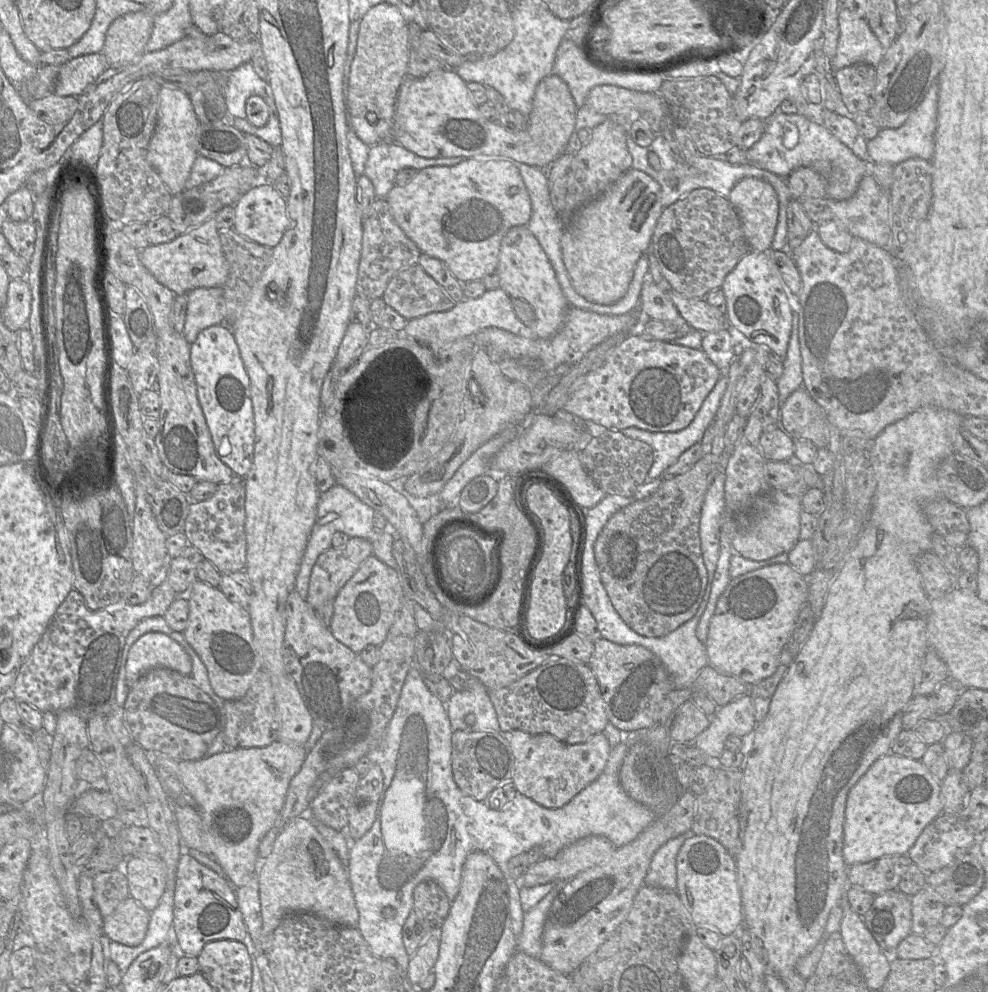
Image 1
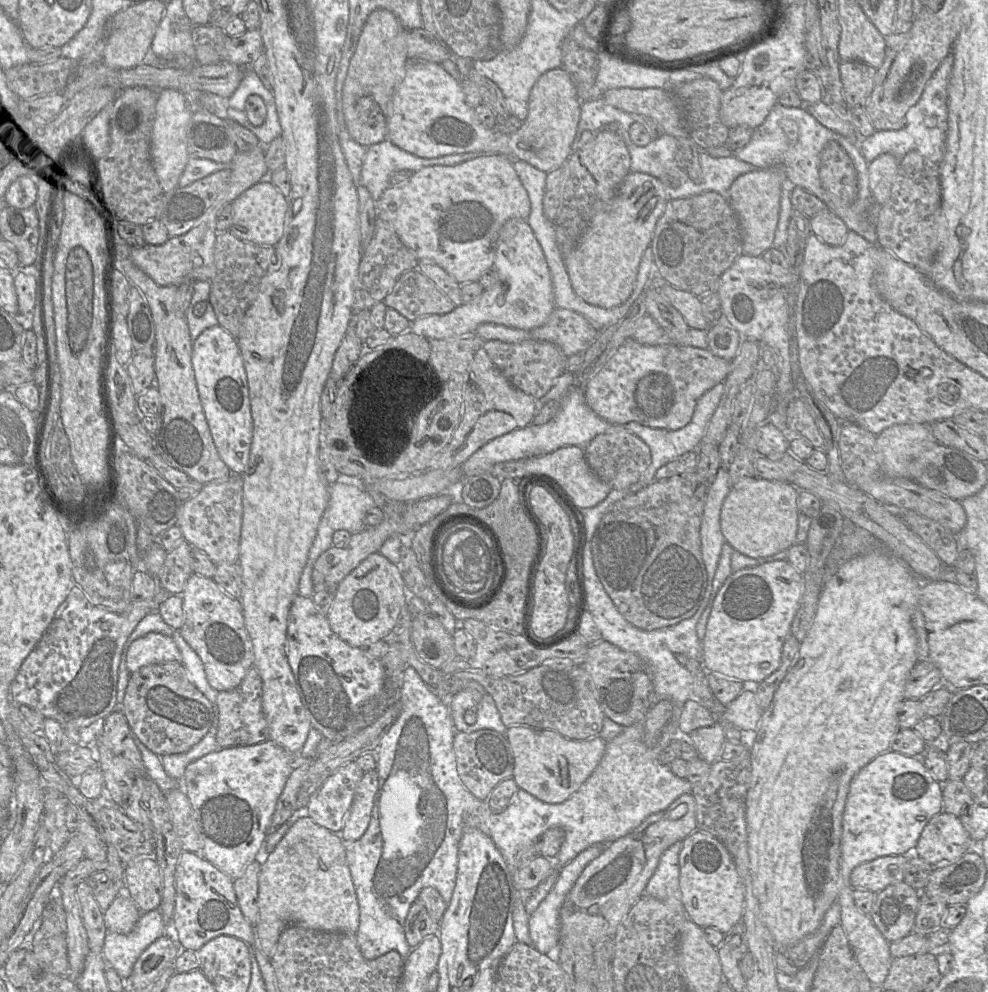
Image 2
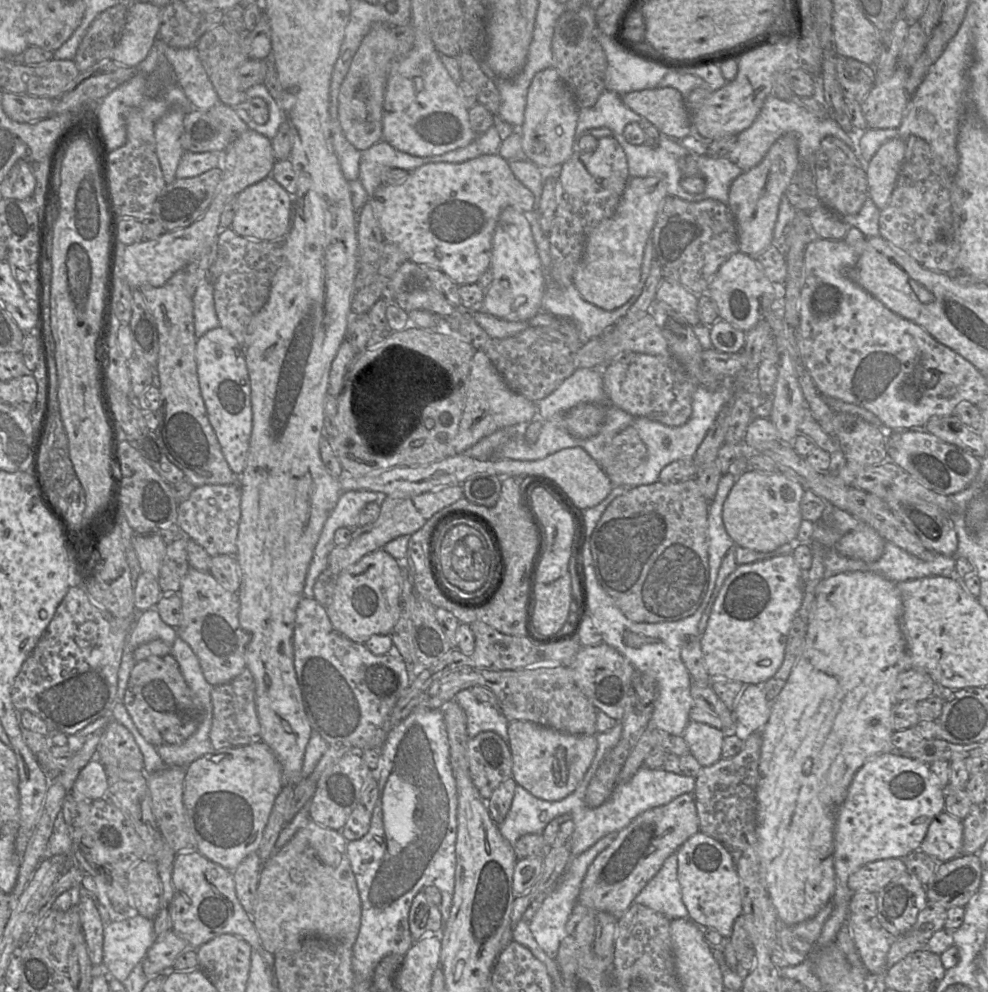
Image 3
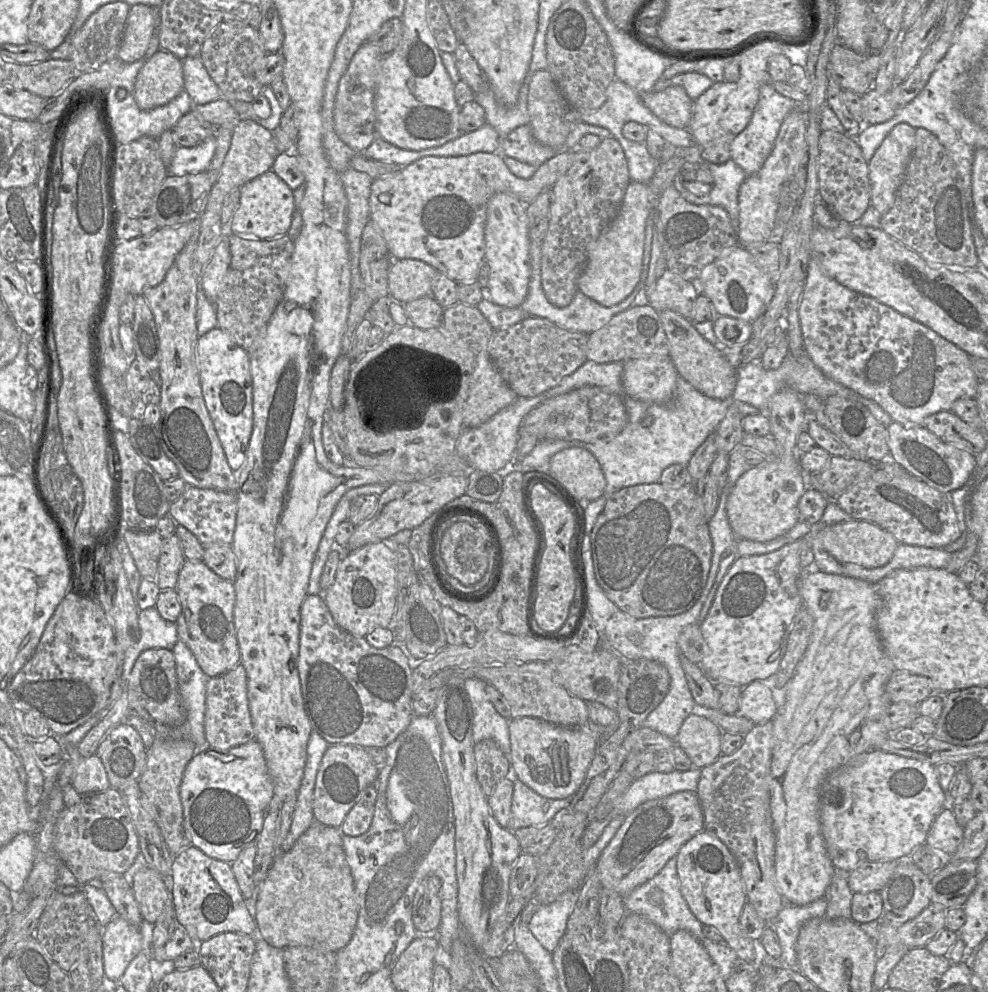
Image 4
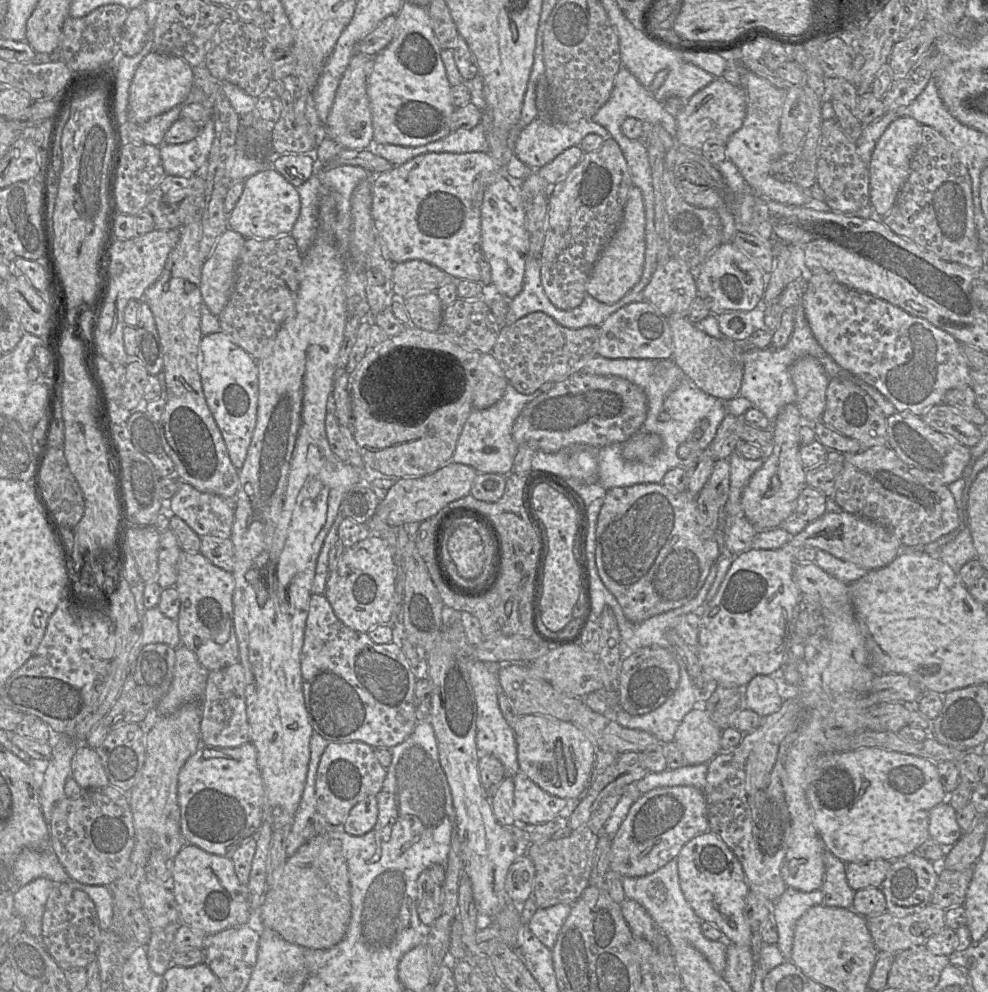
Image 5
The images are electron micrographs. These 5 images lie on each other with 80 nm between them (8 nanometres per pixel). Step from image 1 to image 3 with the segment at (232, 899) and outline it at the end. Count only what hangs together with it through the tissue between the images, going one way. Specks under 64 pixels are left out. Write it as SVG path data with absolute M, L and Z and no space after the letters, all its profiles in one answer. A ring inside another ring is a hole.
M197 850L183 851L177 853L174 860L172 885L172 931L187 943L188 949L197 950L222 934L242 938L253 950L263 949L251 916L237 898L233 872L208 860Z

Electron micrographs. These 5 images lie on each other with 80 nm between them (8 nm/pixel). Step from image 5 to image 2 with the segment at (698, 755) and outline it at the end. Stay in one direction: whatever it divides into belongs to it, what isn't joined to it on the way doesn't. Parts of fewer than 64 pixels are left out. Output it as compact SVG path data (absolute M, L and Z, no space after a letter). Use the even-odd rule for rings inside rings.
M717 719L713 726L694 730L689 736L692 746L699 753L699 758L710 765L721 760L721 752L726 741L721 719Z

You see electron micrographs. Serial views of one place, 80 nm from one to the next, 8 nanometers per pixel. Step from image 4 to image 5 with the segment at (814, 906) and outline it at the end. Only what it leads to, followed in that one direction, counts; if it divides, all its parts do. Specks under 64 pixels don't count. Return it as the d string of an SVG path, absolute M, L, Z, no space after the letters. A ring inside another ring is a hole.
M786 887L785 892L773 904L772 918L777 927L777 945L786 960L791 959L797 921L811 907L822 905L823 902L821 890L806 893Z

